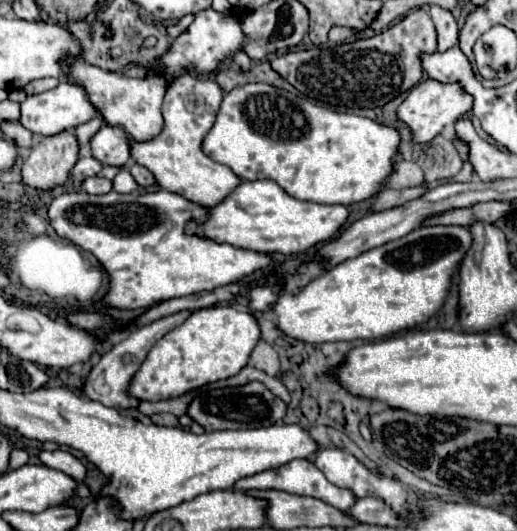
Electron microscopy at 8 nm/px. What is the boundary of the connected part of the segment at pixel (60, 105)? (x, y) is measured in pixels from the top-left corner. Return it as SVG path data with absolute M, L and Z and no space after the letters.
M60 81L58 87L46 91L46 93L30 95L20 105L20 123L26 129L30 129L32 133L38 133L38 135L58 135L62 131L74 129L74 127L90 121L96 115L98 115L98 111L90 103L88 93L84 91L84 87L80 87L76 83L68 83L68 81Z

